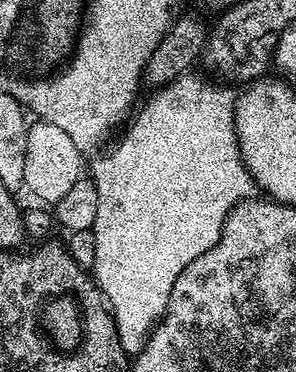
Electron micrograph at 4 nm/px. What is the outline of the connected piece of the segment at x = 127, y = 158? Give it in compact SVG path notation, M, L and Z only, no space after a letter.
M182 76L170 85L160 87L154 93L157 95L138 112L137 119L130 124L129 131L121 138L121 143L110 154L103 155L94 164L93 171L91 171L93 183L97 185L97 191L99 192L99 216L95 216L95 224L92 229L95 236L95 260L91 274L97 283L98 289L104 294L104 300L109 311L113 314L121 347L129 356L136 356L140 353L145 347L145 341L148 340L153 327L165 315L173 285L175 280L179 280L179 272L183 272L183 268L187 268L187 264L191 264L191 260L195 260L195 256L203 256L203 252L215 248L223 224L229 213L233 211L234 206L254 197L255 183L253 177L249 175L249 169L245 166L244 160L241 159L241 149L237 143L235 112L233 111L235 105L234 91L229 91L225 86L212 86L205 78L189 77L193 76Z

